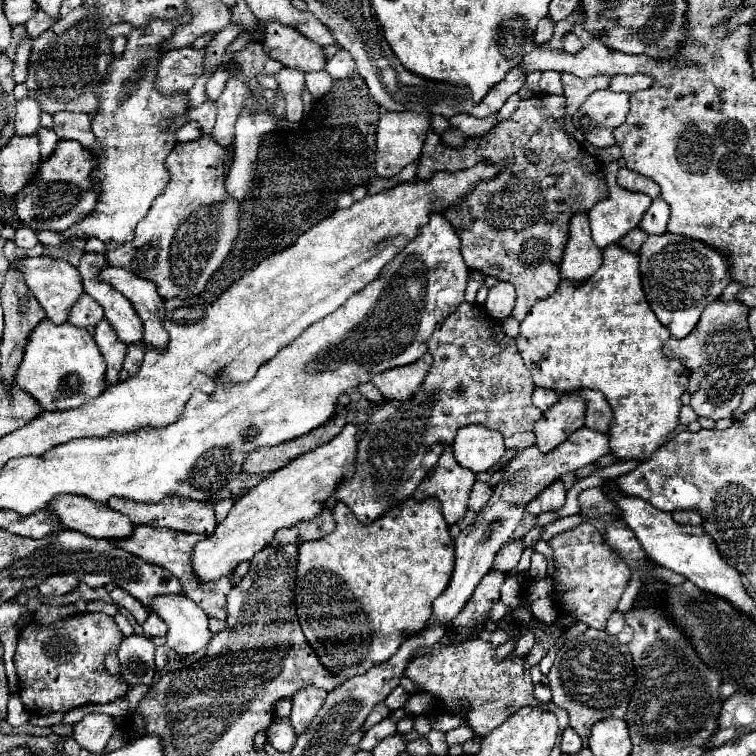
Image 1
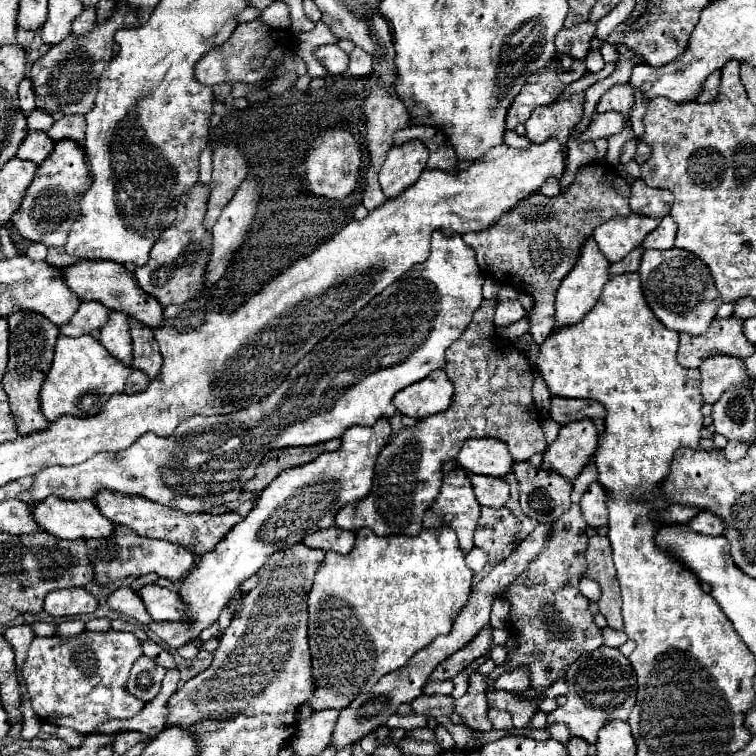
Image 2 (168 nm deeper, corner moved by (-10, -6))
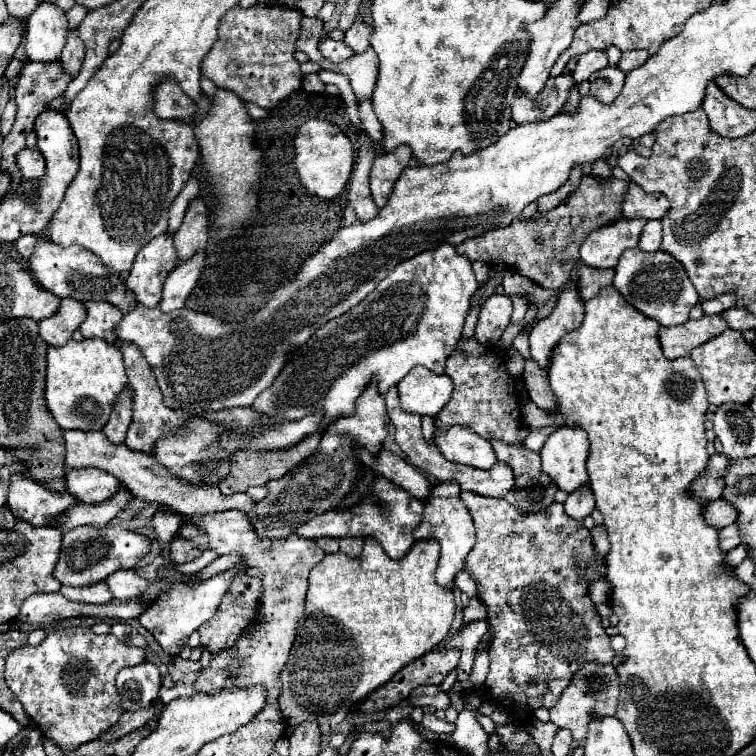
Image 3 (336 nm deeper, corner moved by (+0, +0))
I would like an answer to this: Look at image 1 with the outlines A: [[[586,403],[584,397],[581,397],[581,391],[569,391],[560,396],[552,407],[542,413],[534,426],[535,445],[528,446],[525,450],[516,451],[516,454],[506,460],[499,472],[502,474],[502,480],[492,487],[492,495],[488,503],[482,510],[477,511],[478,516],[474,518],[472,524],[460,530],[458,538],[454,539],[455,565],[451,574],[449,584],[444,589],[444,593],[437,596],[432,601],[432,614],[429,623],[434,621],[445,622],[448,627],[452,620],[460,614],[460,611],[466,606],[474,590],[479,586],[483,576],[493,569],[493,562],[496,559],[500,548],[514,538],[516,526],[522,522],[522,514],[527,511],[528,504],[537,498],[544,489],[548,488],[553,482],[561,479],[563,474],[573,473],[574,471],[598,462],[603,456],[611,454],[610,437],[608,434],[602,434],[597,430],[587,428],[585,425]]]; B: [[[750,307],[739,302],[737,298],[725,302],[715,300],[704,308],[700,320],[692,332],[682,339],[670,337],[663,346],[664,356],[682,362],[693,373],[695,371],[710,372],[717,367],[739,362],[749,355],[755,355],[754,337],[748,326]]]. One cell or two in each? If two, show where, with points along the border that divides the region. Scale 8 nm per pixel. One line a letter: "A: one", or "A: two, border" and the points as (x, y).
A: two, border (584, 425), (573, 430), (549, 451), (544, 452), (534, 445)
B: one

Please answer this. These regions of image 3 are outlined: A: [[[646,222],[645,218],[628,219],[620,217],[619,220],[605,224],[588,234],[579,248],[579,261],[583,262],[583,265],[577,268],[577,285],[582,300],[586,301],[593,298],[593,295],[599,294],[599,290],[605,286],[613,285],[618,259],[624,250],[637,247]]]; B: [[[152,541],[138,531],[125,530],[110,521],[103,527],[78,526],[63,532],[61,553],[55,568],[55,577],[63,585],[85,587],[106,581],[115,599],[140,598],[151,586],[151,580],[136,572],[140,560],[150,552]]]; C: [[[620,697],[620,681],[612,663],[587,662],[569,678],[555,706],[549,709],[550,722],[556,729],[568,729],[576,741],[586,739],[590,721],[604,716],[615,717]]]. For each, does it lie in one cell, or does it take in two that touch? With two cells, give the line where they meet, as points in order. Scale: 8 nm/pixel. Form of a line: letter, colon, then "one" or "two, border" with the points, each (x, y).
A: two, border (583, 265), (599, 268), (611, 267), (614, 269)
B: two, border (135, 570), (119, 569), (104, 580)
C: one

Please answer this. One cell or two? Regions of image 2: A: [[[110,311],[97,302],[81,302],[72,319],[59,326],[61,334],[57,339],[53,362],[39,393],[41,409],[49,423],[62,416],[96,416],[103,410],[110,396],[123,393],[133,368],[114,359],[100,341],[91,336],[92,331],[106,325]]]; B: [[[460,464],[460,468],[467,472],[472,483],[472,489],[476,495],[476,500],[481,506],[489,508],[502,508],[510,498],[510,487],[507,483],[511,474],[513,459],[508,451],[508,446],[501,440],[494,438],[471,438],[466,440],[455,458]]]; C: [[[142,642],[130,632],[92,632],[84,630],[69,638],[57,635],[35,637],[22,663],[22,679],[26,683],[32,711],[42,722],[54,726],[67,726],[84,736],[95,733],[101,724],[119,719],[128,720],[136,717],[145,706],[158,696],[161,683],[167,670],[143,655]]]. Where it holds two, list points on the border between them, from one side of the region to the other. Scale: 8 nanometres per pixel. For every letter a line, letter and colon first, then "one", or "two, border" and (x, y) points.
A: two, border (61, 334), (72, 337), (84, 333), (90, 334)
B: two, border (467, 473), (504, 476), (507, 478)
C: two, border (142, 654), (131, 666), (125, 687), (144, 702)

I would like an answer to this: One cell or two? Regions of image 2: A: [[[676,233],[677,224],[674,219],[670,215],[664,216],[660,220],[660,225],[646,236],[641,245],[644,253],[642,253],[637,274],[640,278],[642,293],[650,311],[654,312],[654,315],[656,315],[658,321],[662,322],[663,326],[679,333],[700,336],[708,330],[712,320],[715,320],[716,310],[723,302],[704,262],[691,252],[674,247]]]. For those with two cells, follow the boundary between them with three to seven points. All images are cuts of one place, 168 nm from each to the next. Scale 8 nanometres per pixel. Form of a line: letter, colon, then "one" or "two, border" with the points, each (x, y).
A: two, border (673, 247), (667, 249), (644, 249)

